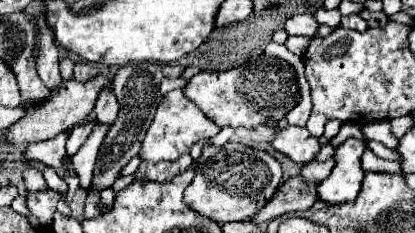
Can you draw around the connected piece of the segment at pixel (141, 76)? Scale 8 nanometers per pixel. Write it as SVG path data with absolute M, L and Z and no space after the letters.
M137 63L137 65L125 65L117 71L113 77L113 93L119 101L119 119L117 125L113 125L99 149L97 165L93 171L93 181L89 191L103 191L107 187L113 187L113 183L119 179L121 169L139 153L143 137L153 123L155 109L159 101L163 99L159 91L159 83L163 77L179 77L185 71L181 65L161 65L161 63Z

